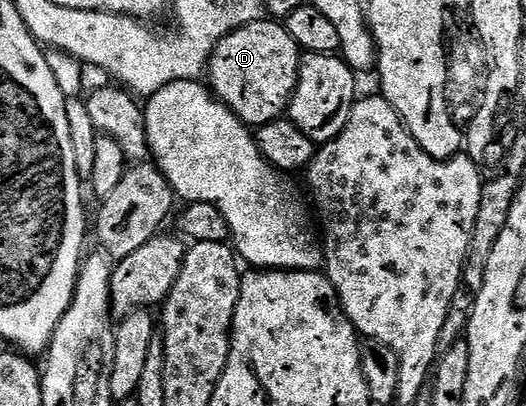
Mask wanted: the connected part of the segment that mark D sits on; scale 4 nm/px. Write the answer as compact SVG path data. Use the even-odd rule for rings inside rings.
M263 19L248 23L220 39L212 51L210 62L206 64L204 77L210 92L219 101L224 102L247 127L257 127L279 120L289 110L290 97L298 86L298 66L302 64L302 59L296 39L288 35L285 24L278 19Z

